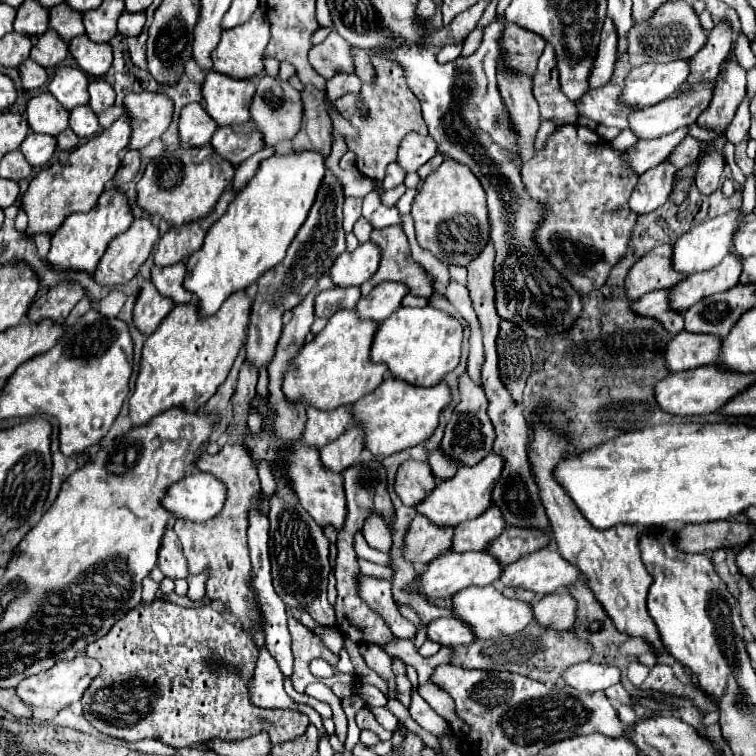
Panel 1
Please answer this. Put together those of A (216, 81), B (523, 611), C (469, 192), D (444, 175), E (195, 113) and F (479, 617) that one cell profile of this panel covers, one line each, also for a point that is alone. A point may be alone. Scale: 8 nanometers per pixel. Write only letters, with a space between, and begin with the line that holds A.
A
B F
C D
E

